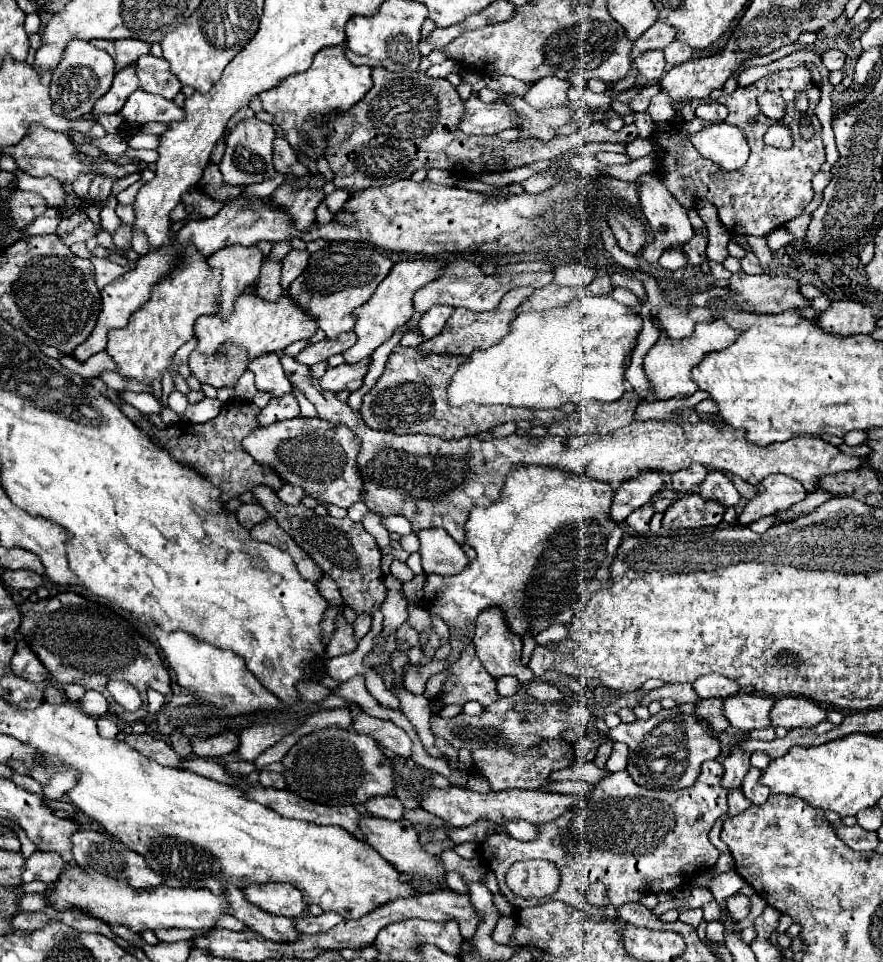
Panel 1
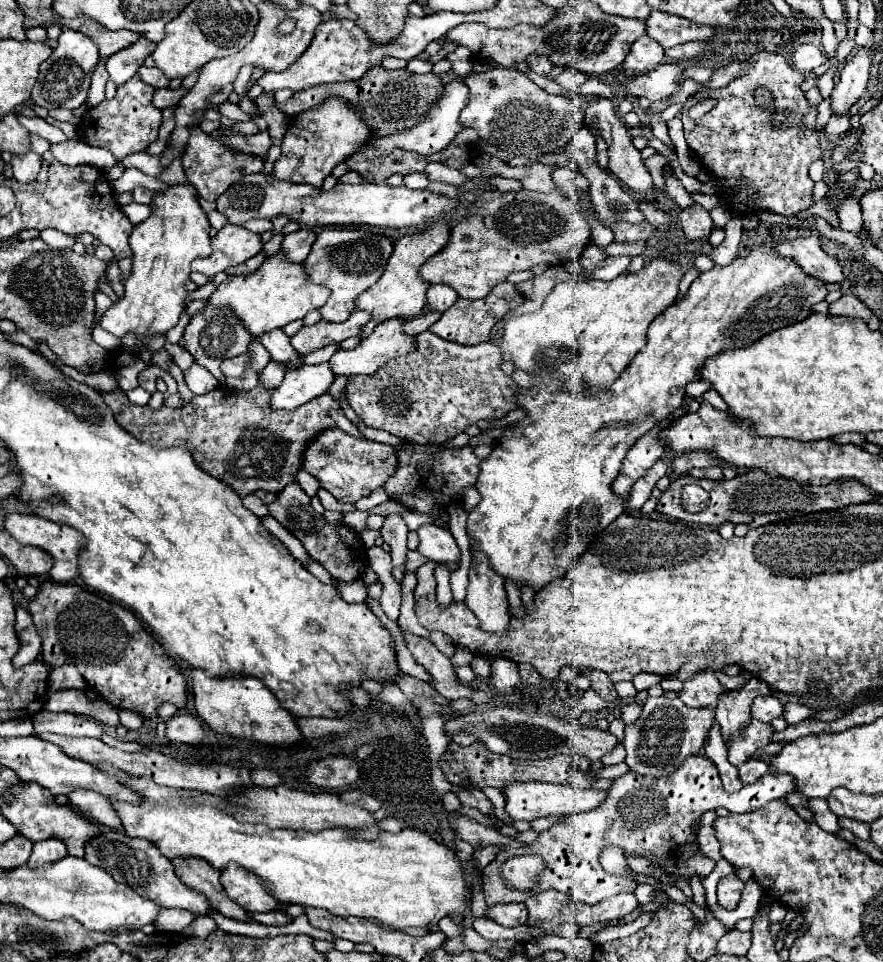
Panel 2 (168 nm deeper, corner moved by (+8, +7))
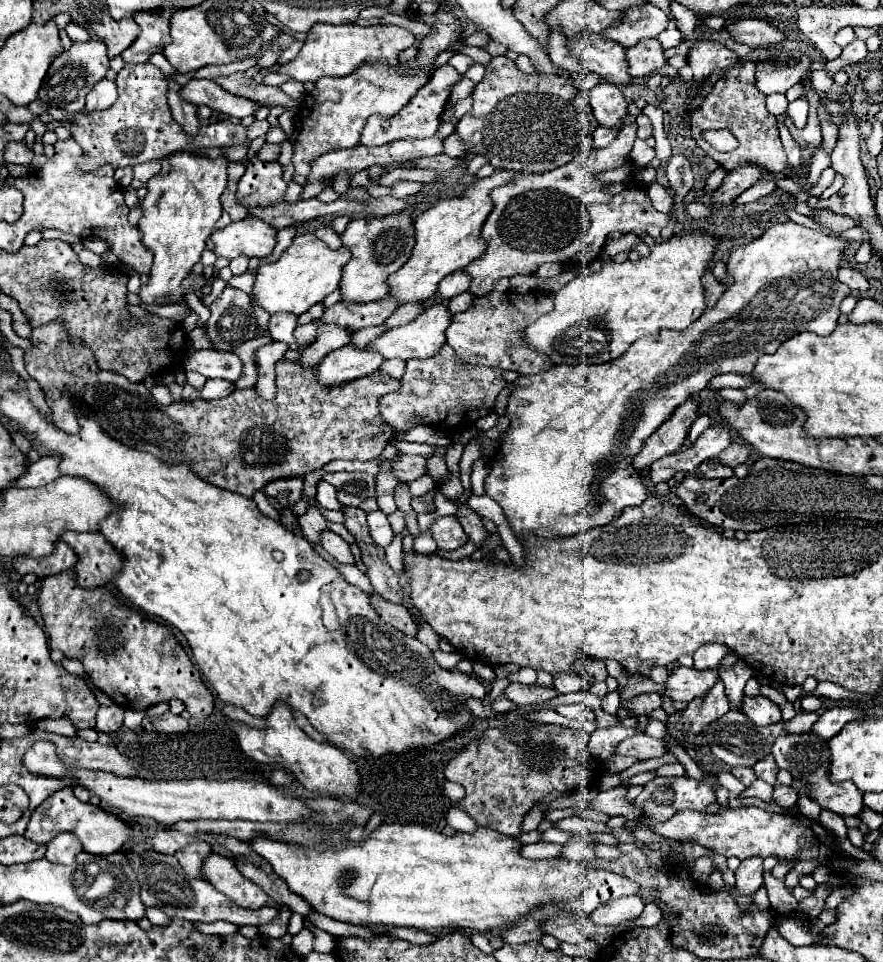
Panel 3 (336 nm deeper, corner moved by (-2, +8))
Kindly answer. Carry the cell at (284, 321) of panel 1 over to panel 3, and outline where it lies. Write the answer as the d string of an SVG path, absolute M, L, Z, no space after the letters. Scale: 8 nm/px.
M313 233L297 235L289 249L269 265L259 265L255 271L255 283L251 299L257 307L265 309L269 315L275 313L293 313L301 315L315 303L321 303L339 287L341 267L349 261L349 251L343 247L331 251L325 247Z

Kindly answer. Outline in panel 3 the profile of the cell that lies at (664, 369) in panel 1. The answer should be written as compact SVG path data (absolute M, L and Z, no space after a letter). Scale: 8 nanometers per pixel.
M793 221L773 225L771 229L767 229L763 233L763 237L755 239L753 243L749 243L745 247L739 247L739 249L731 251L731 257L727 261L727 271L733 277L733 283L723 291L723 295L719 297L719 301L715 303L715 307L713 309L705 309L703 315L695 323L689 325L689 329L685 329L685 331L661 329L659 335L655 335L655 337L637 339L633 343L633 347L629 347L621 357L617 357L617 359L613 359L609 363L601 363L601 365L575 365L575 367L555 365L549 371L541 371L541 373L535 373L535 375L521 375L515 381L517 387L511 393L509 403L507 403L507 411L505 411L507 417L509 417L509 421L511 421L511 425L509 425L507 435L503 439L501 451L493 459L491 471L489 471L489 475L485 479L485 491L487 491L487 495L501 505L501 509L503 509L503 513L505 513L505 517L507 517L513 533L515 533L515 537L521 539L525 531L535 533L535 535L545 537L545 539L573 537L573 535L579 535L579 533L583 533L587 529L601 527L601 525L607 525L611 521L615 521L623 513L625 507L641 505L647 499L647 487L643 483L645 479L641 475L637 475L635 469L631 467L631 461L637 455L637 451L641 449L643 441L655 429L659 429L681 403L685 403L689 397L693 397L701 389L705 389L705 385L715 375L721 375L721 373L747 373L749 367L753 367L753 363L757 363L757 357L759 355L777 351L777 347L785 339L789 339L791 335L797 335L801 331L815 331L817 335L829 335L829 333L833 333L833 329L837 325L837 319L841 315L839 313L839 303L841 301L833 301L833 299L843 299L849 293L849 289L845 285L841 285L841 287L839 285L823 285L823 273L829 273L829 275L837 277L837 269L839 269L839 261L841 261L839 255L843 253L845 245L847 245L845 239L839 239L839 237L833 237L833 235L827 235L823 231L815 231L815 229L809 229L809 227L803 227L803 225L795 225Z

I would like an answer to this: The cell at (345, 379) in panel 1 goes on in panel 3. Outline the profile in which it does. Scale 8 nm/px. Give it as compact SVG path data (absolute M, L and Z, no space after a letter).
M431 305L411 323L385 331L381 337L371 341L365 349L381 353L385 361L389 361L389 359L401 359L401 361L427 359L427 357L433 357L433 353L437 353L441 349L441 345L445 343L445 329L449 327L449 323L451 323L451 313L447 311L447 307L445 305Z

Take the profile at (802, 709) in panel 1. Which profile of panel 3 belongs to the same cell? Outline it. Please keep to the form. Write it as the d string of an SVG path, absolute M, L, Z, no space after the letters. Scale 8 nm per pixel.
M763 695L745 697L745 707L741 711L757 725L771 725L781 721L781 709Z

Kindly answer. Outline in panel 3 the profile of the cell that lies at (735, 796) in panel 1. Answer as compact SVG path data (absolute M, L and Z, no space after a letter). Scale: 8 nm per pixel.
M735 767L735 769L731 769L731 773L745 785L745 787L749 787L757 777L755 777L755 773L753 773L753 769L749 769L749 767Z

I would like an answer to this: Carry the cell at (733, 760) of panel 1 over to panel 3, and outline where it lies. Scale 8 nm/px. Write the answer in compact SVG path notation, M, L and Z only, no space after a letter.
M741 659L733 667L721 671L719 679L725 683L725 693L727 693L731 709L737 709L737 711L741 709L741 705L743 705L743 687L745 687L749 677L753 677L753 669L747 663L743 663Z

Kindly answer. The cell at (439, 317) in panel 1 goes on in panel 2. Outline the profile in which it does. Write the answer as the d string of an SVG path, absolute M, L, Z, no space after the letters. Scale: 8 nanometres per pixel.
M433 284L427 290L427 306L429 306L429 310L445 312L447 308L451 308L455 304L455 300L457 300L457 292L451 286Z

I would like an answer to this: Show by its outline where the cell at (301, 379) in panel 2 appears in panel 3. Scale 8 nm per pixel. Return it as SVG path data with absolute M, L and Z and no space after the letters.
M345 345L337 351L331 351L317 367L315 367L315 381L321 387L337 387L343 383L349 383L353 379L371 375L379 369L383 363L381 355L355 349L351 345Z

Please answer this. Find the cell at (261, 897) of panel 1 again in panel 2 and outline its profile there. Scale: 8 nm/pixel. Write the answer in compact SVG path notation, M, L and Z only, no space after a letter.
M229 864L221 872L221 884L231 900L247 912L269 912L279 906L277 898L259 882L257 876L243 872L239 864Z

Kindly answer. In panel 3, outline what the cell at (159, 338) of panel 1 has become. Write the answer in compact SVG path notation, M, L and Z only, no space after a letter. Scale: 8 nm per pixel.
M175 153L165 159L161 171L147 181L149 193L141 201L145 213L137 225L143 233L143 245L153 253L149 279L139 291L145 305L169 305L183 301L181 283L191 273L193 265L199 263L205 243L213 233L213 225L223 213L219 197L227 187L225 163L225 157L209 159L195 157L191 153Z

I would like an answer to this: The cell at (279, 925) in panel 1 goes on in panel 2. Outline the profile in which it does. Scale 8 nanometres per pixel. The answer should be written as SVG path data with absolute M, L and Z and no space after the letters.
M171 860L175 866L175 874L193 890L201 892L207 896L207 900L211 902L211 906L229 918L235 920L251 920L247 916L247 912L235 904L233 900L229 900L229 896L225 894L223 886L219 884L219 870L211 868L211 864L207 864L205 860Z

